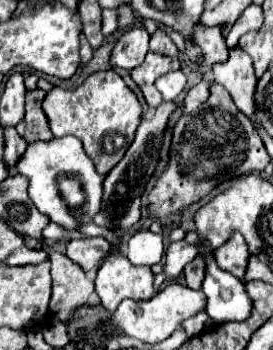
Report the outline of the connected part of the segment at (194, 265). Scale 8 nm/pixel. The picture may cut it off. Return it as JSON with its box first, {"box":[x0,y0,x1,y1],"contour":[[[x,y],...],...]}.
{"box":[184,256,204,288],"contour":[[[196,256],[190,264],[186,264],[184,268],[184,278],[188,288],[200,288],[200,280],[204,280],[204,260],[200,256]]]}

